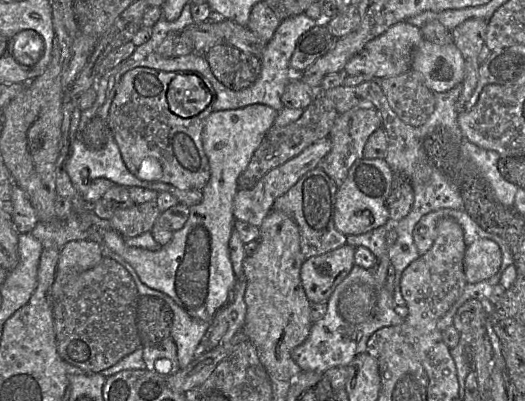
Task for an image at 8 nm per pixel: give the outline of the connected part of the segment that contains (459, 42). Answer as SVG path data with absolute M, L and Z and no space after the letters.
M471 18L451 31L453 42L461 52L465 61L465 78L463 90L457 101L457 108L463 110L471 98L479 79L480 63L478 55L485 44L488 21Z

